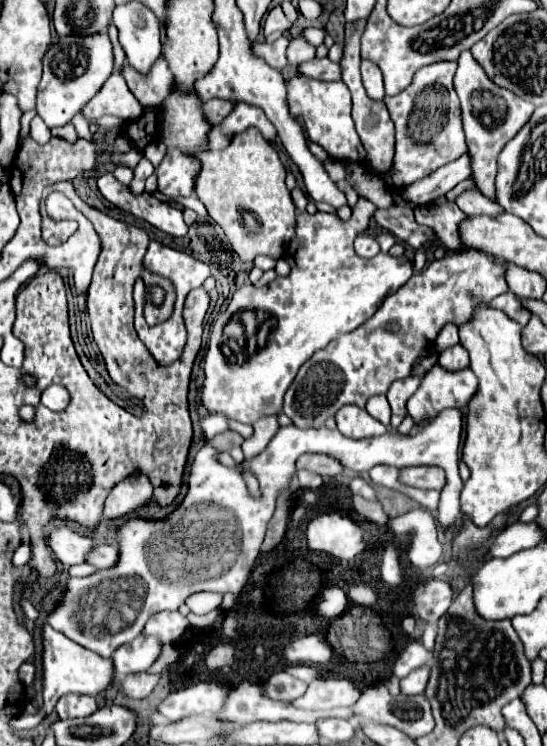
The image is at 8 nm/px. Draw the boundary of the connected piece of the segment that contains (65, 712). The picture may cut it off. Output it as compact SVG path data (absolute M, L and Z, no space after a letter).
M64 695L56 703L56 713L60 719L70 719L70 717L86 717L98 709L96 699L90 695Z

